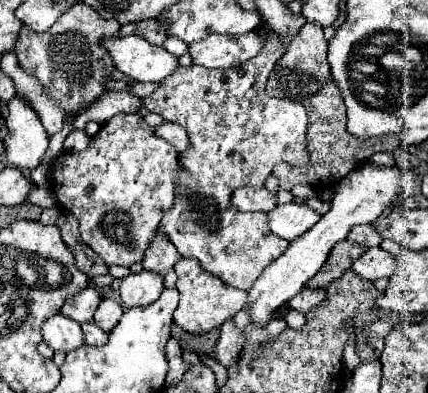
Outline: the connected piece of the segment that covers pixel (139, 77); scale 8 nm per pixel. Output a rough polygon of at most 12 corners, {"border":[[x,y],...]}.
{"border":[[141,36],[111,40],[107,50],[123,74],[161,82],[179,66],[163,46]]}

